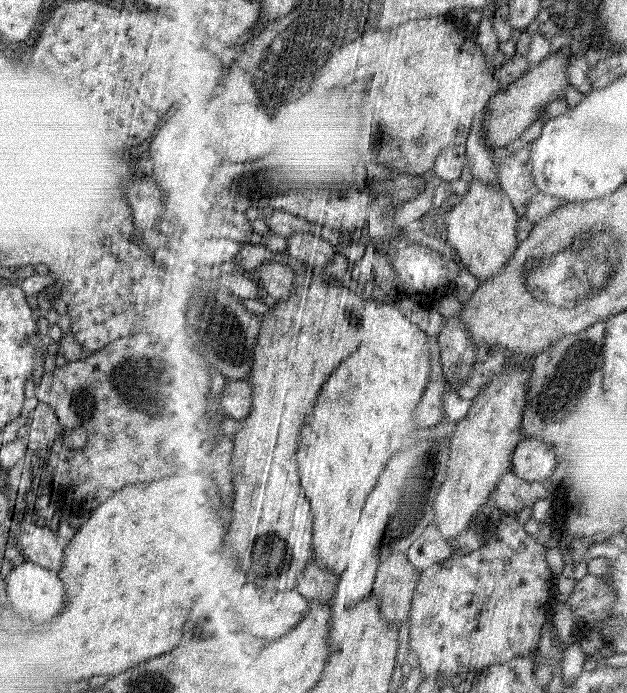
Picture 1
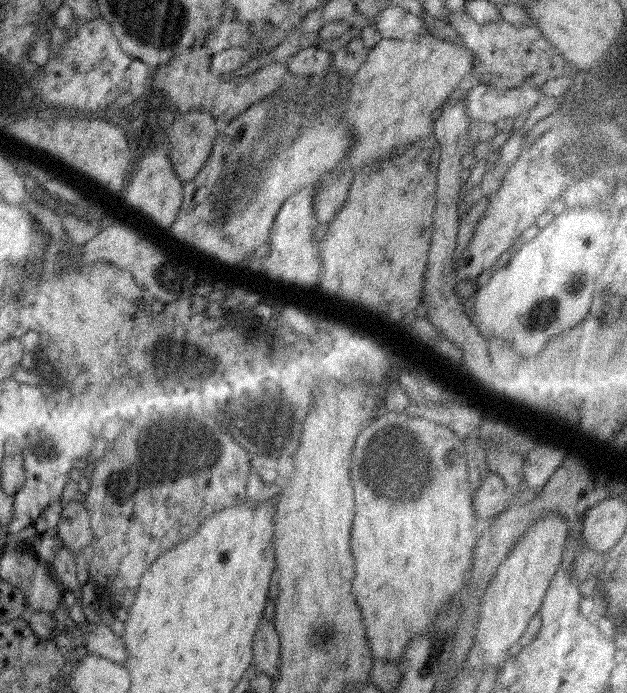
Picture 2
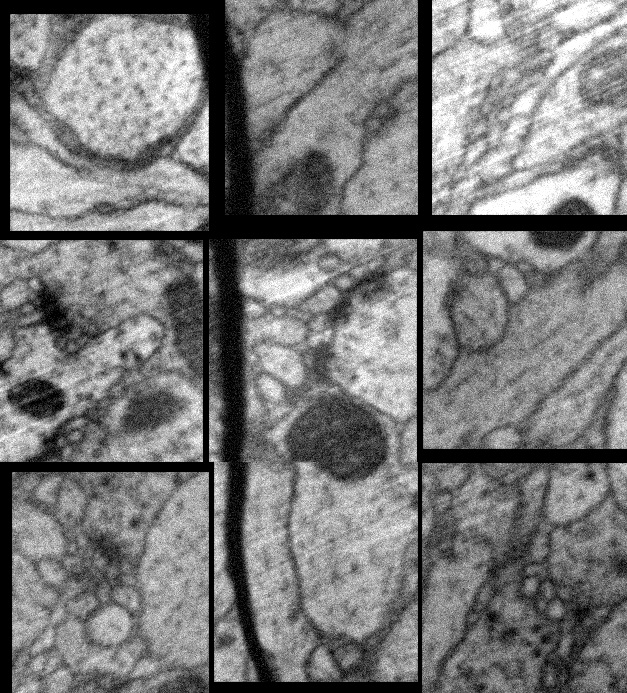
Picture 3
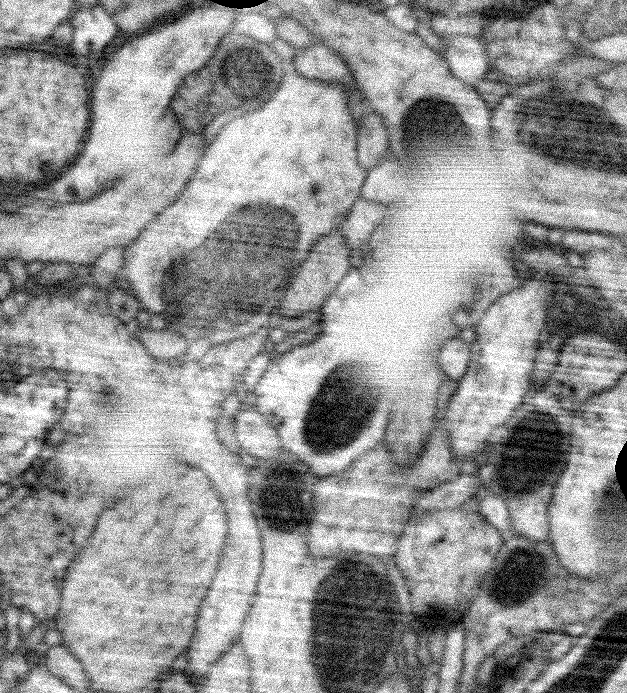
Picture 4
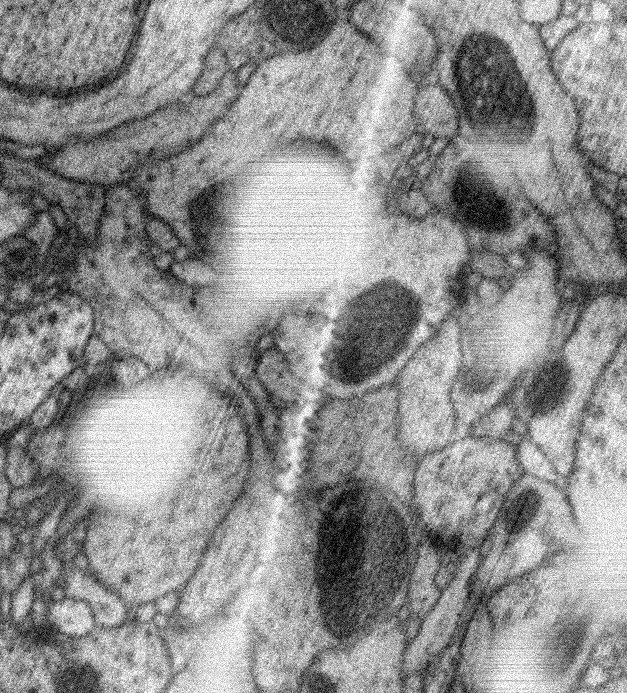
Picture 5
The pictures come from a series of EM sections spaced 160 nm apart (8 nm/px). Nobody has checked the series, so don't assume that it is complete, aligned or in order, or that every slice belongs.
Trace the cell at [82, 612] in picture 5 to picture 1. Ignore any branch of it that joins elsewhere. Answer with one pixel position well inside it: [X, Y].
[37, 595]

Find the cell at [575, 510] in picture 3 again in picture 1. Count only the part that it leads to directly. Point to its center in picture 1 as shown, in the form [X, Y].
[532, 460]

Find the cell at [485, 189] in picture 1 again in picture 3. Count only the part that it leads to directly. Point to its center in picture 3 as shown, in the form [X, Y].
[481, 313]

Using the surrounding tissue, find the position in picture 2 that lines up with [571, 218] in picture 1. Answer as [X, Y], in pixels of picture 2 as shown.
[539, 356]

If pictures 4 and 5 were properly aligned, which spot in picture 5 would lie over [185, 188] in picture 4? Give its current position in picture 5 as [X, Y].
[224, 120]

